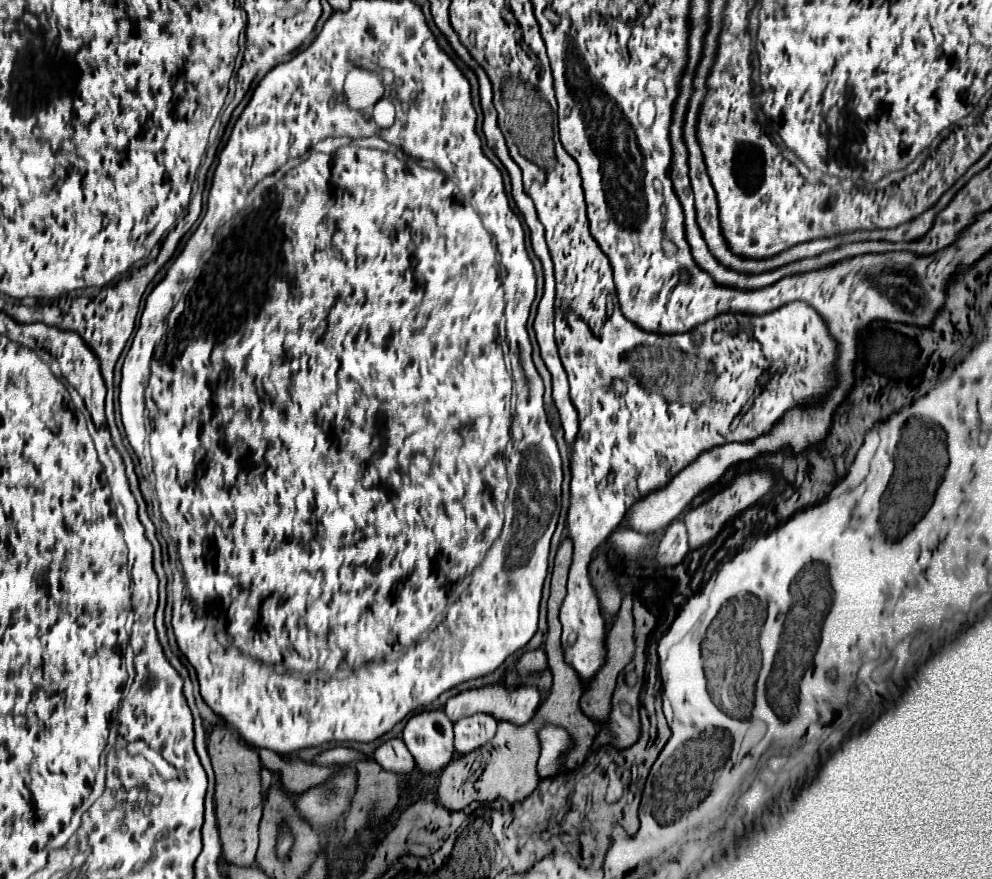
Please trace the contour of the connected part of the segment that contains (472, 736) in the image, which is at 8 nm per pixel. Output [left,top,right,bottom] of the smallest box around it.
[454,714,496,756]

